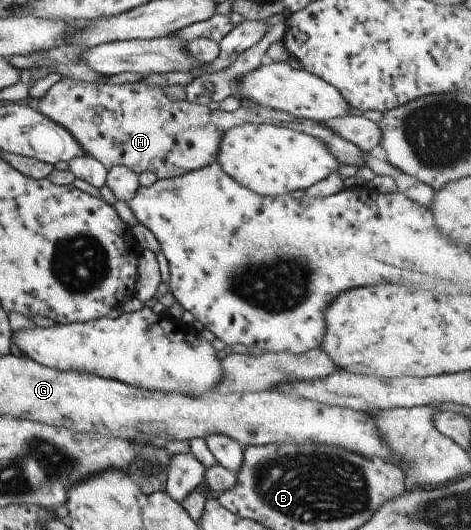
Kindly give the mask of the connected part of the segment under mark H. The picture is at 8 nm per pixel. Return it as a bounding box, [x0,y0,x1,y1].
[37,76,364,179]

